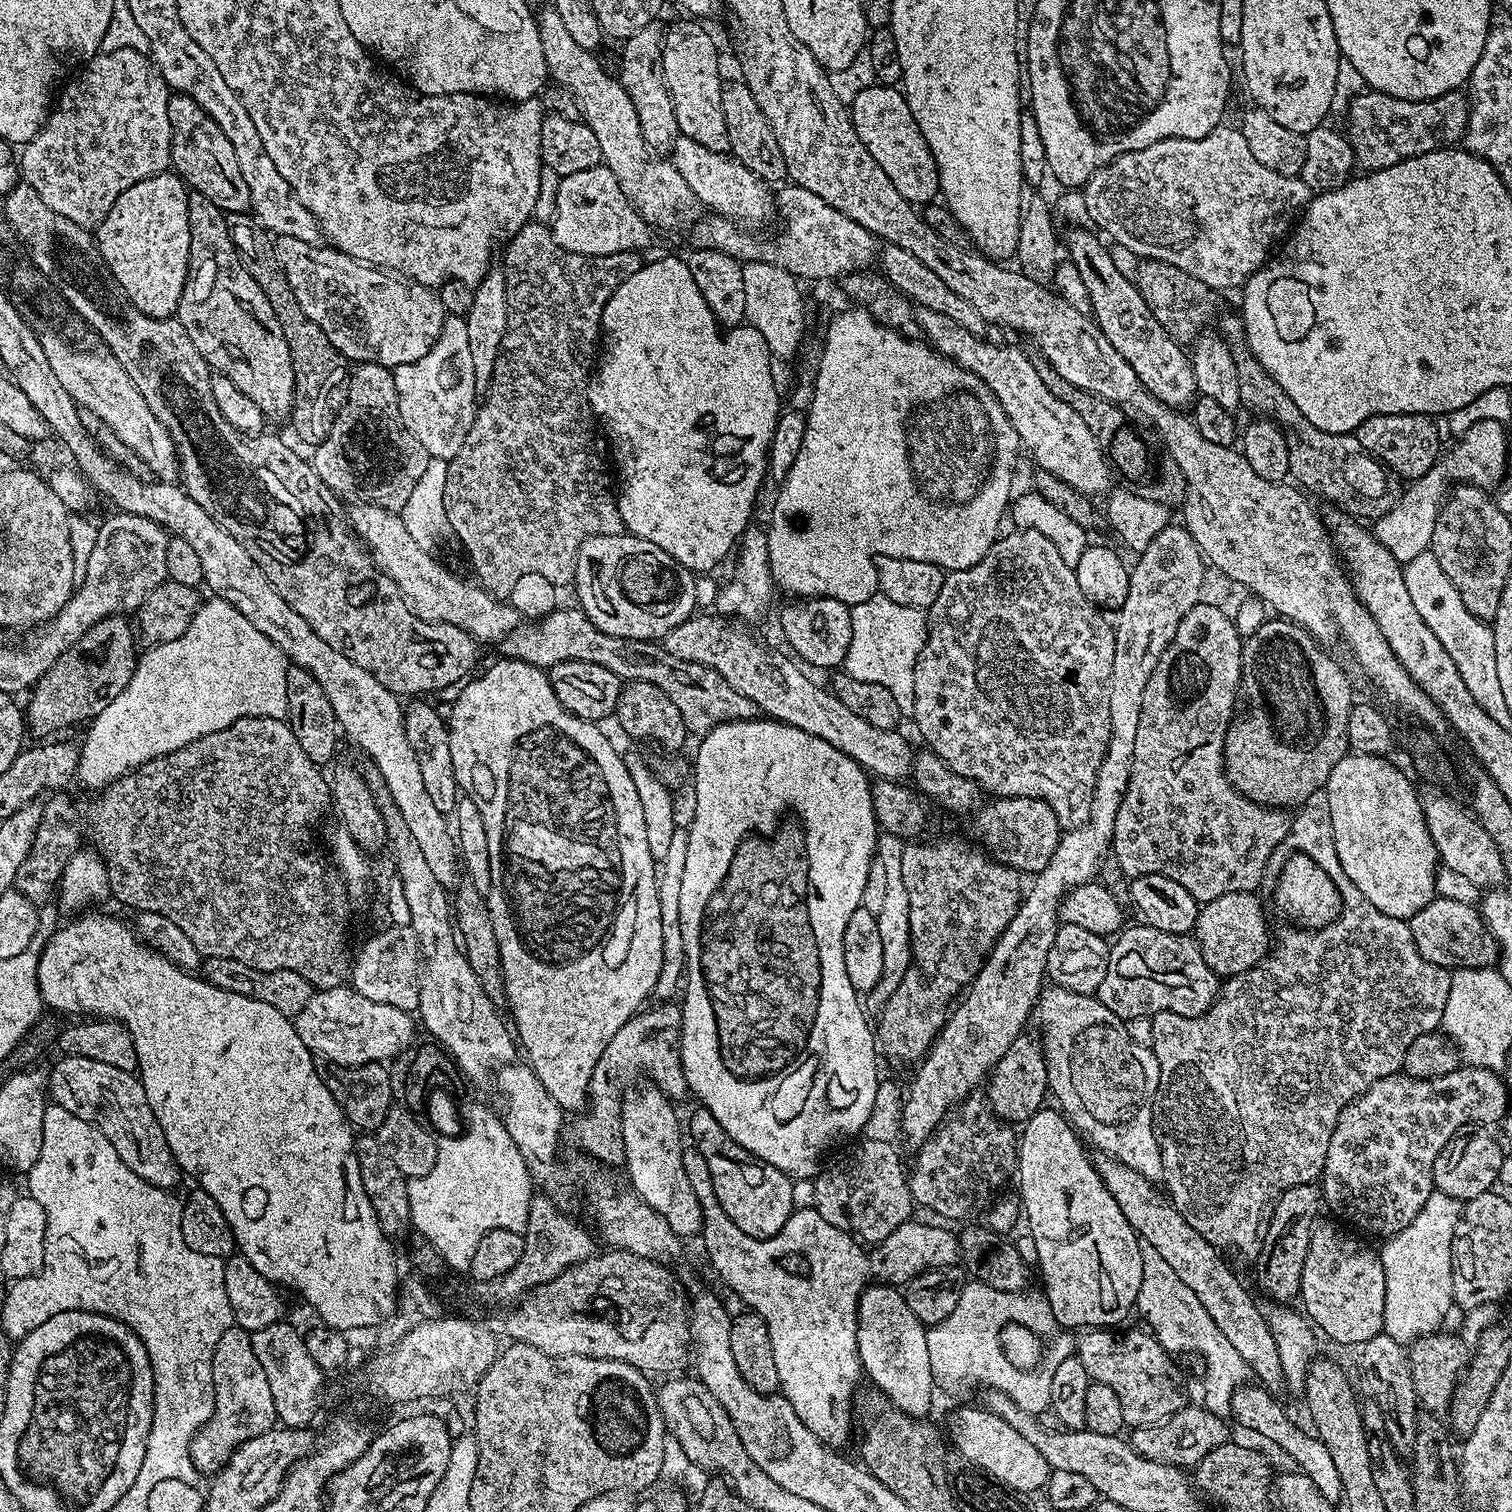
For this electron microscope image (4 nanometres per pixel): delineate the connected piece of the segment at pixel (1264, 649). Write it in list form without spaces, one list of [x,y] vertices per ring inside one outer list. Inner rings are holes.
[[[1268,618],[1258,634],[1247,637],[1242,648],[1242,696],[1248,699],[1248,712],[1241,711],[1228,728],[1224,772],[1236,791],[1265,808],[1299,809],[1312,794],[1323,789],[1330,778],[1330,770],[1350,752],[1348,727],[1354,703],[1352,688],[1348,685],[1347,674],[1316,644],[1319,644],[1317,637],[1299,624],[1283,618]]]

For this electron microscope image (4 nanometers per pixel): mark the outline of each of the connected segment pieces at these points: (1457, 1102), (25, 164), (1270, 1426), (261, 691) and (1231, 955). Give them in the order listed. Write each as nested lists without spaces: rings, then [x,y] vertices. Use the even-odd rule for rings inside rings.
[[[1467,1066],[1453,1067],[1446,1074],[1435,1076],[1429,1080],[1419,1080],[1407,1074],[1397,1074],[1394,1076],[1387,1076],[1378,1082],[1371,1084],[1360,1097],[1352,1103],[1348,1104],[1340,1112],[1338,1122],[1334,1126],[1334,1134],[1330,1138],[1330,1150],[1328,1157],[1324,1163],[1324,1170],[1322,1173],[1322,1196],[1326,1201],[1326,1208],[1332,1212],[1337,1212],[1344,1220],[1349,1220],[1356,1228],[1361,1228],[1364,1232],[1369,1232],[1372,1236],[1380,1236],[1379,1238],[1391,1238],[1400,1233],[1403,1228],[1410,1226],[1410,1222],[1414,1222],[1416,1215],[1422,1210],[1422,1206],[1426,1206],[1426,1202],[1434,1194],[1434,1173],[1440,1156],[1444,1152],[1444,1147],[1451,1142],[1456,1136],[1456,1131],[1459,1128],[1464,1128],[1467,1124],[1476,1124],[1472,1126],[1492,1126],[1495,1122],[1500,1122],[1504,1119],[1506,1113],[1509,1111],[1508,1095],[1510,1089],[1505,1084],[1504,1080],[1493,1069],[1490,1068],[1470,1068]]]
[[[140,48],[101,51],[79,69],[78,75],[77,80],[69,79],[63,85],[64,93],[62,88],[40,133],[23,145],[18,172],[23,183],[38,190],[38,198],[54,214],[92,230],[130,186],[169,171],[170,89],[149,53]]]
[[[1243,1386],[1232,1396],[1231,1419],[1236,1419],[1244,1428],[1257,1432],[1264,1440],[1285,1440],[1292,1444],[1292,1460],[1297,1469],[1311,1478],[1314,1486],[1330,1501],[1336,1502],[1343,1497],[1342,1482],[1338,1478],[1338,1470],[1334,1467],[1334,1458],[1330,1458],[1330,1450],[1320,1440],[1320,1437],[1311,1431],[1303,1432],[1292,1425],[1288,1412],[1276,1401],[1277,1397],[1263,1386]]]
[[[209,599],[201,603],[186,634],[174,638],[174,642],[149,647],[148,653],[139,657],[130,682],[126,682],[126,690],[122,690],[122,694],[102,710],[102,714],[91,720],[89,728],[92,729],[84,744],[79,745],[77,781],[81,780],[88,788],[103,790],[148,760],[170,754],[206,734],[214,734],[243,716],[269,716],[279,720],[287,717],[286,678],[290,661],[228,600]]]
[[[1231,892],[1222,898],[1209,900],[1199,909],[1194,939],[1200,945],[1200,953],[1218,978],[1237,976],[1261,964],[1269,955],[1268,920],[1264,917],[1261,897],[1256,892]]]

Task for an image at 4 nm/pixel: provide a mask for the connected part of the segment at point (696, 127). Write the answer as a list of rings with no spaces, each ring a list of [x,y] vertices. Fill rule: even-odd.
[[[683,18],[672,24],[662,36],[660,69],[664,71],[664,83],[672,96],[679,135],[694,138],[702,146],[718,153],[729,151],[726,134],[726,118],[722,114],[722,90],[720,80],[720,56],[712,36],[703,28],[703,23],[692,18]]]

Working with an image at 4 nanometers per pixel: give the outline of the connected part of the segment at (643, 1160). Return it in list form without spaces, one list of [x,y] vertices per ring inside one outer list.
[[[647,1086],[641,1092],[625,1095],[620,1105],[620,1137],[624,1143],[623,1167],[628,1168],[628,1180],[631,1191],[639,1196],[642,1203],[653,1208],[670,1226],[670,1230],[678,1237],[701,1235],[704,1227],[702,1210],[698,1206],[698,1198],[694,1198],[694,1190],[690,1187],[690,1178],[686,1178],[686,1166],[682,1166],[685,1145],[682,1140],[682,1120],[676,1117],[673,1101],[665,1096],[659,1088]]]

